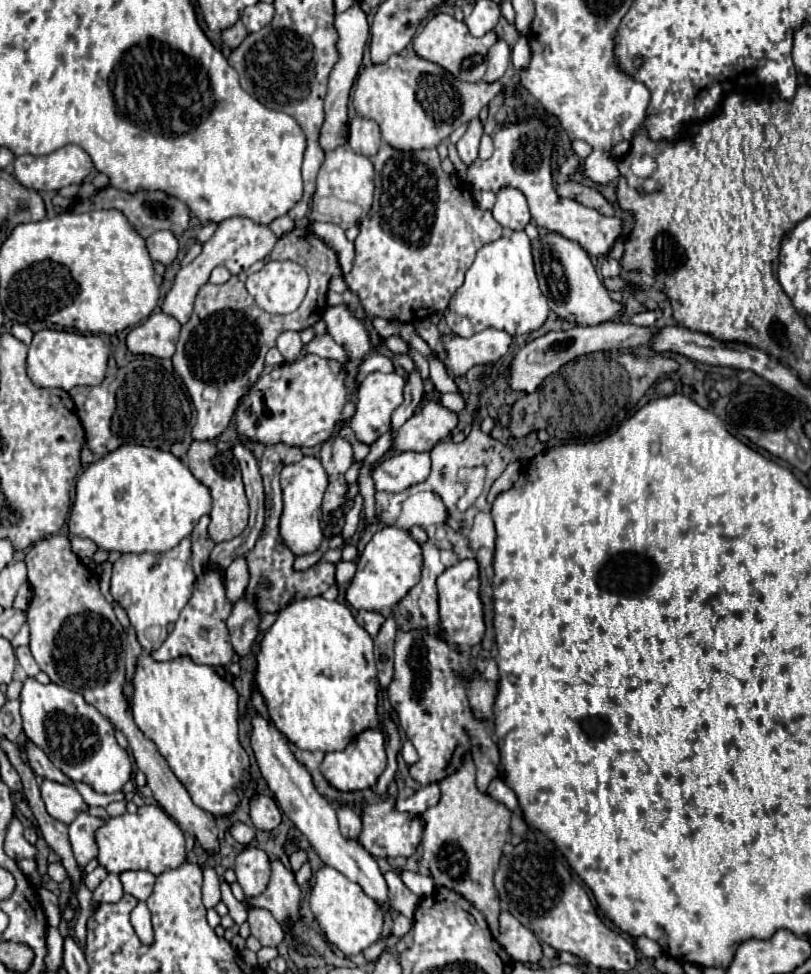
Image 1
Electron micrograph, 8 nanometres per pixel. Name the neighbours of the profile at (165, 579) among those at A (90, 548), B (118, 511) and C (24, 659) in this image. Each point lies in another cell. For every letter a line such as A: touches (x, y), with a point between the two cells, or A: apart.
A: apart
B: touches (158, 554)
C: apart

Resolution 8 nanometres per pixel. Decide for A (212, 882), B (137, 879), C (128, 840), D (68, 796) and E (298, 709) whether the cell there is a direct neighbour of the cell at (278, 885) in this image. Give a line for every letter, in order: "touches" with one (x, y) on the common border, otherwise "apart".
A: apart
B: apart
C: apart
D: apart
E: apart

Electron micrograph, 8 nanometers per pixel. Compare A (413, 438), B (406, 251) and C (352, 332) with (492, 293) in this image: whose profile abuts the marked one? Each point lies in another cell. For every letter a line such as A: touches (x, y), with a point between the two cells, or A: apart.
A: apart
B: touches (470, 266)
C: apart

